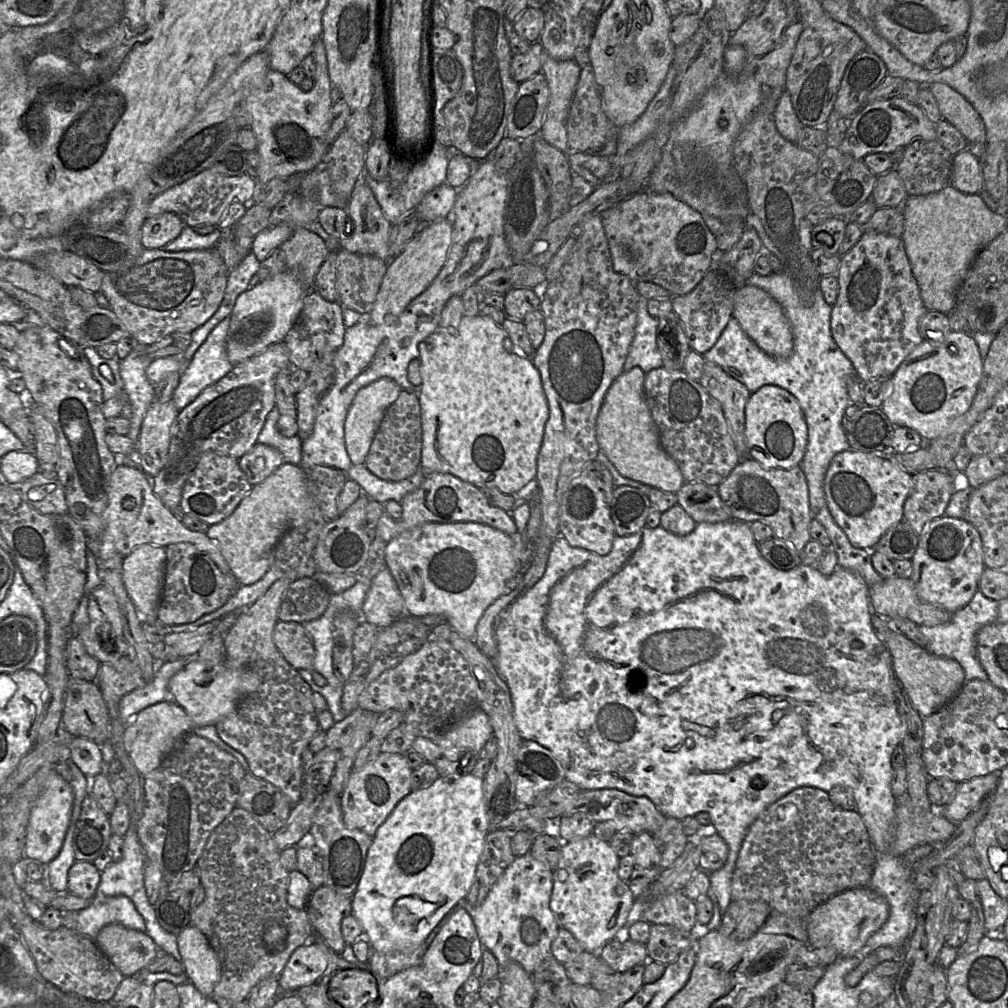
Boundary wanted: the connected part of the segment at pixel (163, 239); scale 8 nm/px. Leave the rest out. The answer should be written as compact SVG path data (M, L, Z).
M172 212L148 217L141 229L142 246L145 249L162 249L180 235L184 226L184 222Z

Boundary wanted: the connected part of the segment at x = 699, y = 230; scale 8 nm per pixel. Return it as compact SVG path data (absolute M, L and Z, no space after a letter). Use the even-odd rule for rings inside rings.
M644 189L601 212L600 218L608 241L613 269L627 276L632 282L653 282L668 290L672 297L684 295L691 292L714 267L718 254L716 237L698 211L669 193L655 193Z

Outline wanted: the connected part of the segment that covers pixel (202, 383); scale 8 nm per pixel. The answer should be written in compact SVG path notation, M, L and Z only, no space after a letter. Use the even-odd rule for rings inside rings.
M229 317L219 322L195 352L188 367L182 371L172 398L179 411L234 368L226 353L229 324Z

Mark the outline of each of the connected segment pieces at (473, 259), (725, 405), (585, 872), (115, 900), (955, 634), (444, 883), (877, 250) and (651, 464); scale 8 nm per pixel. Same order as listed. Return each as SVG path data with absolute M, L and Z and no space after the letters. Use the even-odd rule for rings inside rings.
M489 154L483 161L476 162L476 167L468 182L462 188L457 189L450 217L453 224L452 242L442 269L429 287L413 299L404 312L399 316L398 321L391 325L374 325L368 317L364 317L362 314L346 307L342 302L339 303L343 312L344 325L347 329L344 336L344 343L334 355L334 382L319 402L313 433L305 440L302 440L298 435L294 437L286 437L282 435L278 427L280 413L278 408L275 406L266 418L265 424L257 438L257 443L276 448L282 454L285 463L300 465L306 473L307 470L316 465L340 469L347 473L347 477L349 479L360 485L363 494L382 504L385 504L390 500L401 503L402 499L407 494L420 487L426 477L421 470L418 470L408 479L399 482L391 482L378 478L372 474L365 465L352 464L345 444L345 422L348 411L357 392L361 388L384 377L393 379L402 388L402 390L418 394L419 388L413 386L408 379L408 366L413 359L420 357L420 342L438 330L441 314L447 301L452 296L461 296L464 290L470 286L474 286L480 278L489 272L501 268L507 269L512 263L514 263L512 252L507 244L504 231L504 215L507 195L507 174L500 174L496 170L494 163L491 161L491 154Z
M705 361L699 381L702 387L720 403L739 456L741 459L749 458L745 436L745 407L751 392L719 365L709 361Z
M591 834L564 842L558 867L553 871L550 909L561 928L568 930L584 951L598 953L624 931L633 919L633 887L618 876L619 860L608 842Z
M94 896L90 905L78 912L75 930L94 939L107 924L120 923L126 928L146 932L143 917L126 896Z
M978 589L966 606L952 614L949 622L937 626L919 626L926 638L926 649L936 656L951 658L959 662L964 669L966 681L989 680L977 656L976 634L984 626L997 622L998 602L986 597Z
M471 773L438 777L429 787L410 792L395 806L372 839L362 876L352 896L351 915L362 926L371 950L410 954L425 942L442 919L466 899L490 826L484 801L483 779ZM409 896L424 902L439 903L439 907L430 916L414 924L399 925L393 918L393 907L399 899Z
M864 232L856 245L841 256L837 279L839 293L831 314L831 332L835 342L850 359L862 382L892 376L912 350L924 340L919 331L919 320L927 311L902 237Z
M638 366L620 374L606 392L596 421L596 438L619 473L676 493L686 483L678 464L662 448L658 428L652 418L644 390L645 372Z

